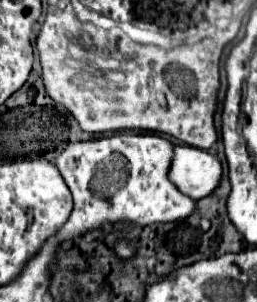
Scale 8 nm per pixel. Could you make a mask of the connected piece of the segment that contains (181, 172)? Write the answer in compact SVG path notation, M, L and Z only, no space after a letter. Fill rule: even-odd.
M174 145L168 179L190 199L202 199L214 191L220 183L220 175L222 165L208 151L190 145Z

